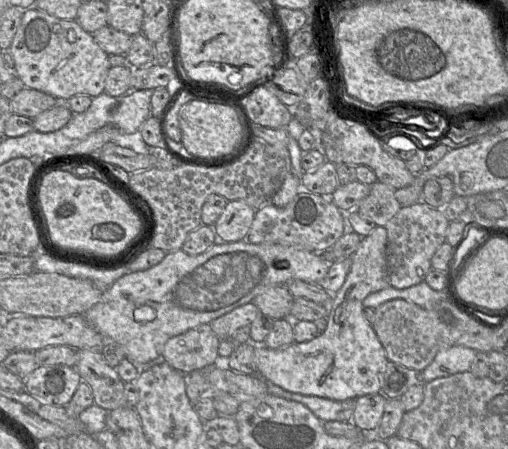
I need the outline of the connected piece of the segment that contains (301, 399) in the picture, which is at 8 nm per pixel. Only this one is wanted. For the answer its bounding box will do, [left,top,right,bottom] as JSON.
[267,382,341,422]

